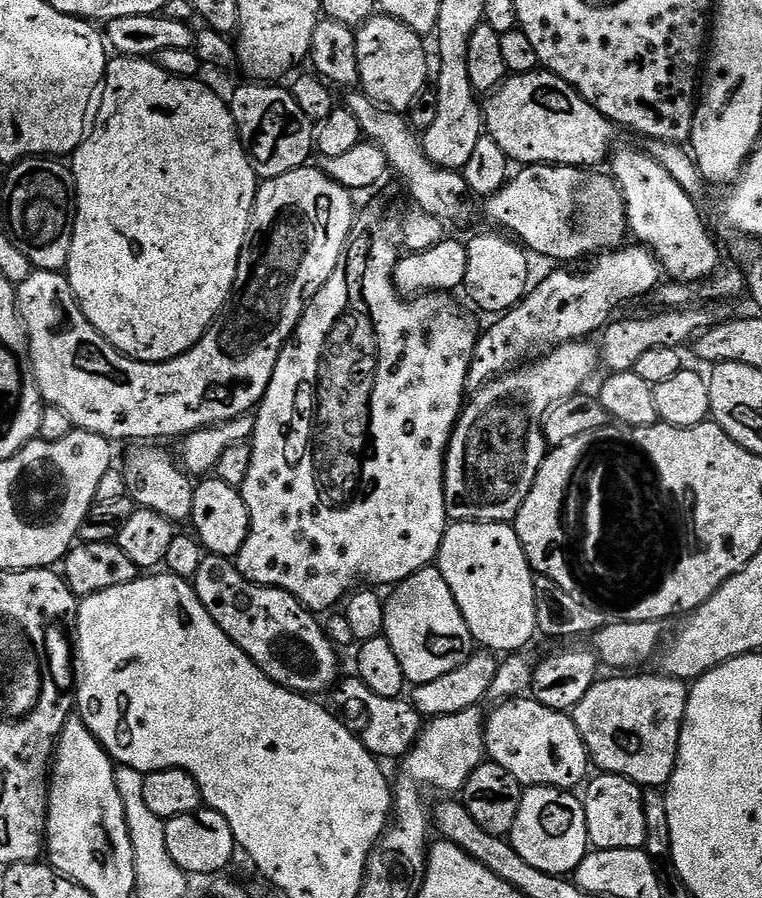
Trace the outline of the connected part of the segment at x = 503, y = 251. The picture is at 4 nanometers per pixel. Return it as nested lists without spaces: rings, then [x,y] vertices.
[[[499,231],[496,232],[484,232],[481,236],[467,241],[466,278],[462,288],[463,291],[468,291],[469,298],[482,311],[503,314],[509,312],[514,305],[519,304],[530,291],[530,280],[528,284],[530,256],[515,239]]]

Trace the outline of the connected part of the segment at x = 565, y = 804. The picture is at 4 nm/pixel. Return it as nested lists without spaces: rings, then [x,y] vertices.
[[[529,787],[518,806],[510,842],[514,850],[537,870],[562,877],[575,873],[582,858],[590,851],[583,799],[563,788]]]

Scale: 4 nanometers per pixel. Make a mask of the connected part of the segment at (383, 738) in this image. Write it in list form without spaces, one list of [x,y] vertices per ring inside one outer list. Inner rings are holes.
[[[359,678],[341,679],[340,700],[348,708],[353,708],[358,715],[364,716],[364,725],[358,728],[360,741],[366,746],[366,750],[377,758],[385,761],[399,761],[409,751],[419,737],[422,729],[422,717],[416,708],[404,698],[382,698],[370,690]],[[385,756],[385,757],[384,757]]]

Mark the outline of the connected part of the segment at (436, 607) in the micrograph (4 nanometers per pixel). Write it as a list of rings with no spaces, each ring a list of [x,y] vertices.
[[[429,566],[397,585],[384,606],[384,635],[411,685],[432,682],[457,669],[474,651],[474,641],[461,608],[439,567]]]

